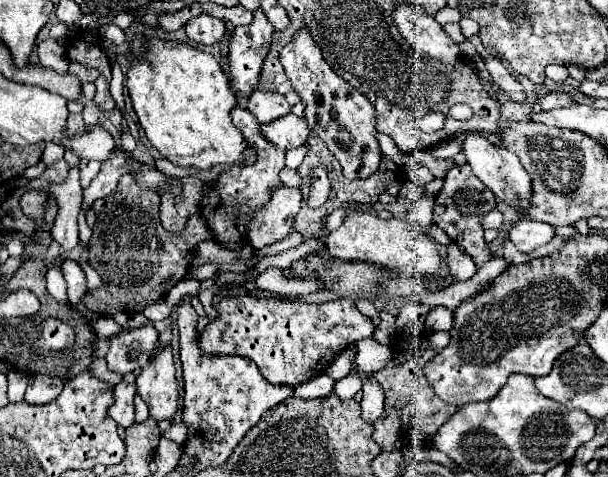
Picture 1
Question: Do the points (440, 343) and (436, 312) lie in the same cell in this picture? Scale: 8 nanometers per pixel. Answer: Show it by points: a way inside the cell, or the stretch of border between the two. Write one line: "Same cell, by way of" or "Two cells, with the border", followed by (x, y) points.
Two cells, with the border (428, 333), (439, 331), (449, 332)

